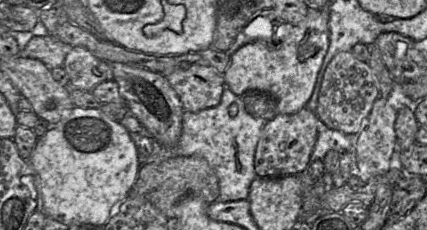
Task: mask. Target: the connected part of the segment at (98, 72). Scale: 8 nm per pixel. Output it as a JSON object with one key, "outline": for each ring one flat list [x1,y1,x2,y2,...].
{"outline":[[74,47,66,56,63,68,74,88,91,92,98,84,113,79,109,64,84,47]]}

